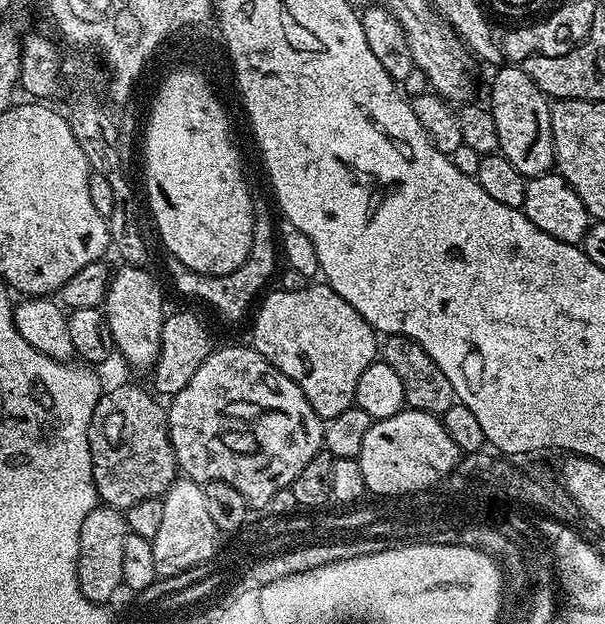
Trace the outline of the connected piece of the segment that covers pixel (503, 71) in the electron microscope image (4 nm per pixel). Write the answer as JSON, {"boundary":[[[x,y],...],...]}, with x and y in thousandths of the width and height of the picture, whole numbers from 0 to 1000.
{"boundary":[[[830,104],[813,117],[815,147],[805,165],[818,188],[818,213],[825,213],[825,247],[869,284],[909,279],[917,268],[909,160],[864,111]]]}

